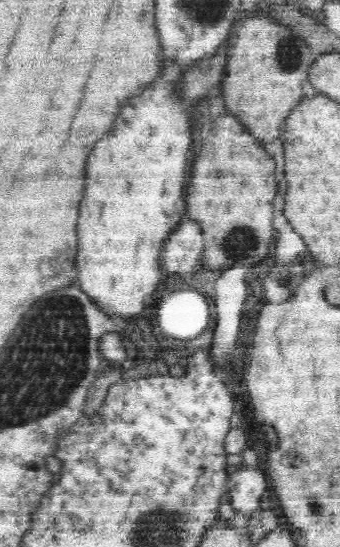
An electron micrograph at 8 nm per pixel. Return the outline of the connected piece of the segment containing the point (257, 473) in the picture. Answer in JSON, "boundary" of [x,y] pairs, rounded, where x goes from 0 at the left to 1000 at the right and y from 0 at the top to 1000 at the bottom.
{"boundary":[[[703,835],[694,841],[709,857],[674,872],[674,916],[697,940],[738,943],[741,936],[765,931],[768,907],[788,894],[785,878],[765,856],[709,850]]]}

